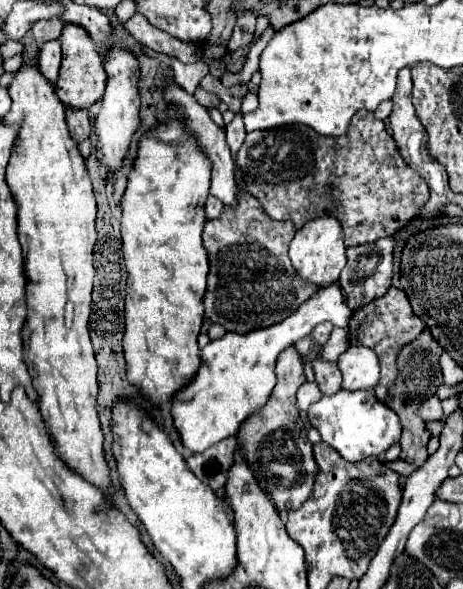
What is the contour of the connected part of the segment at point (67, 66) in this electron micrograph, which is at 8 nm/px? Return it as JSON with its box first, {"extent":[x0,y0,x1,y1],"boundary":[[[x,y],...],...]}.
{"extent":[55,26,105,110],"boundary":[[[65,26],[61,34],[61,46],[63,46],[63,64],[59,70],[59,82],[55,84],[57,96],[65,104],[65,108],[77,108],[77,110],[89,110],[105,92],[105,70],[103,60],[93,46],[91,38],[81,30],[81,26]]]}

